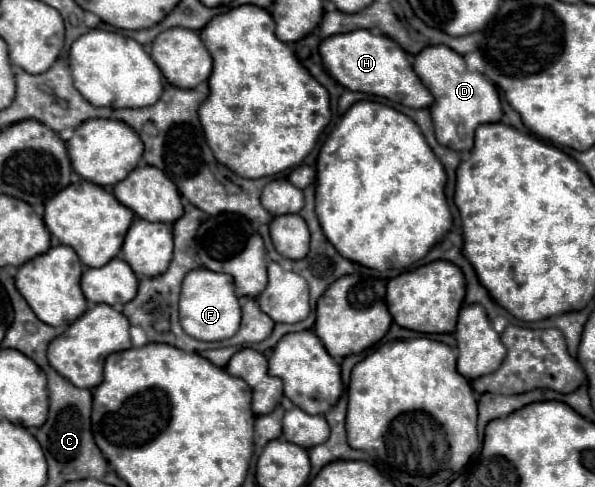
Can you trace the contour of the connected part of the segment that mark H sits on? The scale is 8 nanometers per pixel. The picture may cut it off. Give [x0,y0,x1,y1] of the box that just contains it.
[320,29,434,109]

